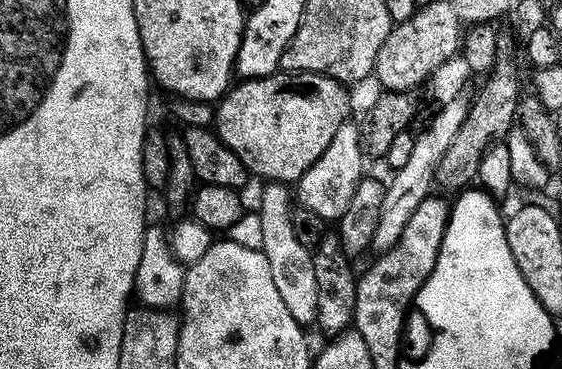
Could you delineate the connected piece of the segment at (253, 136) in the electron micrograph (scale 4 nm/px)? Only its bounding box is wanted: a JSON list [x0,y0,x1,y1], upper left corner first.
[214,70,352,186]

